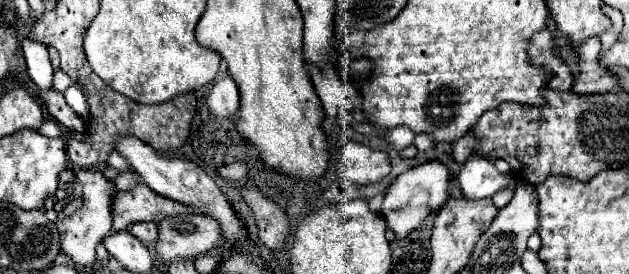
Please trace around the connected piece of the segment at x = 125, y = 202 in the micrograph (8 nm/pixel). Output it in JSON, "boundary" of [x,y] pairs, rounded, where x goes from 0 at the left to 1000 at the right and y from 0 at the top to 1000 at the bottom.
{"boundary":[[[216,672],[210,693],[184,701],[178,730],[178,796],[181,839],[200,839],[213,810],[254,810],[264,788],[308,774],[299,752],[286,752],[286,737],[273,737],[238,693],[232,672]]]}

